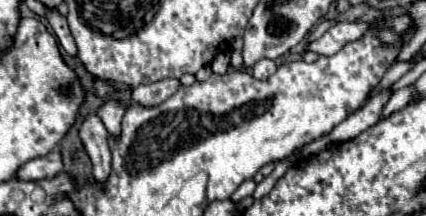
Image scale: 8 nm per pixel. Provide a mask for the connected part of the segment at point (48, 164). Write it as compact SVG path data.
M54 149L52 153L44 155L44 157L36 157L32 161L28 161L18 173L18 179L24 181L38 181L38 179L50 179L56 177L62 171L64 163L62 163L62 155L58 149Z

